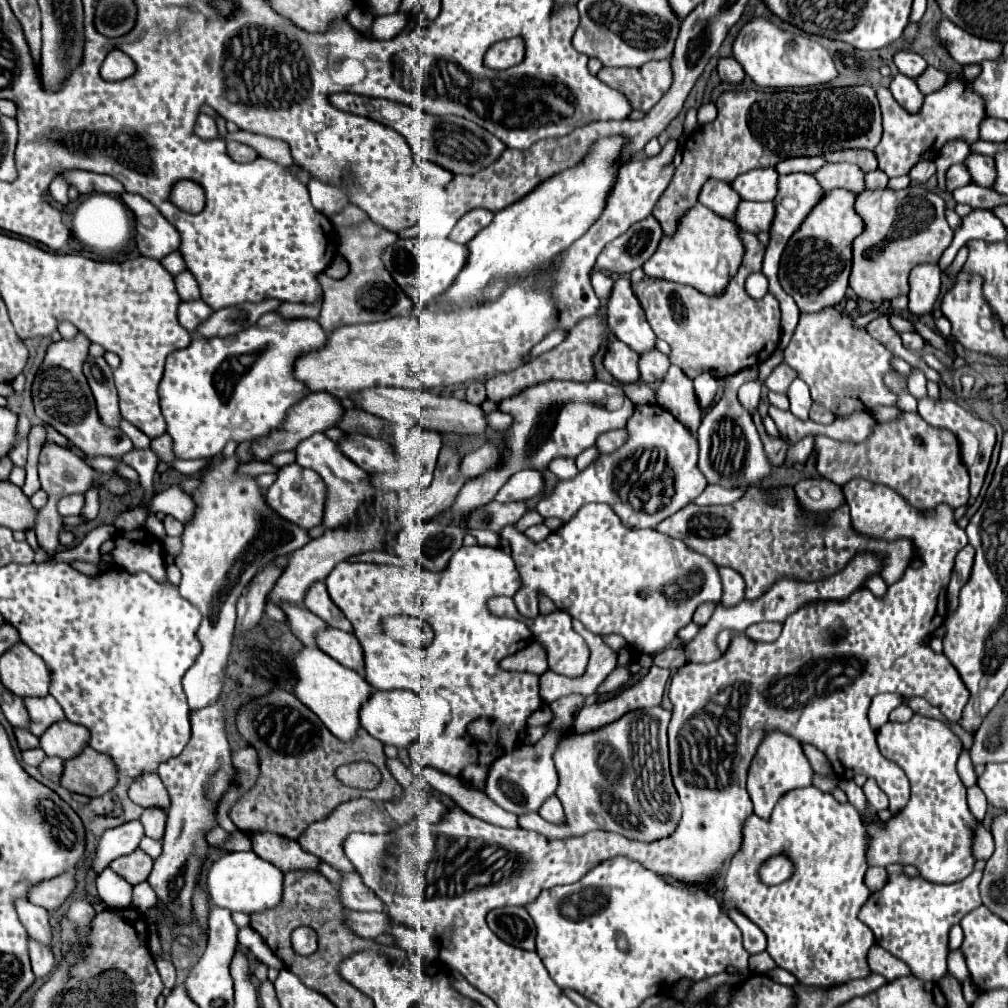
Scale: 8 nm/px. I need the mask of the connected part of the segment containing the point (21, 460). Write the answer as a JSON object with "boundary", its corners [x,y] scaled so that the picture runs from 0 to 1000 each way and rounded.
{"boundary":[[[26,437],[18,438],[18,442],[8,450],[8,454],[10,454],[16,462],[24,464],[24,462],[26,462]]]}

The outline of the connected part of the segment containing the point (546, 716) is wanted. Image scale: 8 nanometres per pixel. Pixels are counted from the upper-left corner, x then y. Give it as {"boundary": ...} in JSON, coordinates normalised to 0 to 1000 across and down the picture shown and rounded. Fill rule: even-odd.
{"boundary":[[[540,700],[538,704],[530,706],[526,712],[524,712],[524,720],[544,720],[548,716],[548,704],[544,700]]]}

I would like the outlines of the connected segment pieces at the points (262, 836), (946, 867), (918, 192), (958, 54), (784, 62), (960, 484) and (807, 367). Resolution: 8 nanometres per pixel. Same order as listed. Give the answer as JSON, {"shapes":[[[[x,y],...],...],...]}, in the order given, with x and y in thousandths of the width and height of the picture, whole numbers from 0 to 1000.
{"shapes":[[[[254,825],[250,827],[250,839],[258,851],[266,853],[282,867],[290,863],[315,863],[317,857],[317,853],[308,845],[302,845],[294,833],[276,827]]],[[[907,708],[901,716],[879,716],[875,724],[871,724],[871,742],[873,746],[889,756],[901,770],[905,780],[905,790],[901,800],[885,810],[879,817],[872,819],[868,815],[858,817],[861,825],[861,855],[863,859],[881,859],[881,857],[905,857],[913,863],[913,869],[931,875],[931,877],[944,877],[956,873],[966,863],[966,849],[962,843],[964,825],[968,819],[968,812],[960,804],[958,798],[958,780],[950,772],[948,754],[952,750],[952,732],[946,726],[940,726],[937,716]]],[[[903,183],[899,188],[859,188],[849,196],[849,210],[857,216],[857,230],[847,238],[847,258],[843,272],[843,286],[853,298],[863,298],[873,302],[877,296],[887,296],[901,292],[903,268],[911,262],[929,262],[935,250],[944,242],[944,226],[938,220],[938,200],[919,188],[913,183]]],[[[940,18],[933,20],[931,38],[938,46],[942,56],[950,63],[956,63],[956,65],[974,63],[976,60],[988,60],[988,58],[992,58],[992,54],[996,50],[996,44],[968,38],[968,36],[956,32],[954,28],[950,28],[948,24],[944,24]]],[[[748,18],[734,30],[728,42],[728,58],[754,87],[798,87],[825,81],[831,75],[819,48],[798,40],[798,36],[778,32],[758,18]]],[[[897,409],[887,419],[869,421],[867,431],[859,438],[853,438],[853,440],[829,438],[821,433],[810,433],[810,448],[812,448],[810,464],[823,478],[837,482],[839,478],[843,478],[847,474],[857,474],[861,478],[881,482],[881,484],[889,486],[911,508],[925,508],[933,500],[940,500],[944,506],[948,506],[952,502],[958,502],[962,496],[962,488],[960,488],[962,474],[960,474],[960,466],[958,466],[956,458],[952,456],[952,442],[950,442],[948,433],[942,427],[927,425],[927,423],[919,421],[913,415],[913,411]]],[[[827,304],[812,310],[794,310],[792,323],[778,347],[778,359],[802,381],[808,399],[821,405],[829,415],[839,415],[851,407],[865,409],[869,403],[889,403],[891,393],[877,379],[877,373],[887,369],[887,355],[885,347],[863,333],[859,323],[849,323],[843,312]]]]}

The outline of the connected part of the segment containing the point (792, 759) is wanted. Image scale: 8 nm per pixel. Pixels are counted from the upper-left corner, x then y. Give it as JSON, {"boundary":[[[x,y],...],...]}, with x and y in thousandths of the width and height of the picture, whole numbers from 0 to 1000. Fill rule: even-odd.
{"boundary":[[[764,726],[754,738],[744,762],[742,762],[742,786],[748,796],[748,808],[754,812],[762,812],[768,798],[784,784],[798,782],[806,778],[806,760],[794,740],[786,730],[776,726]]]}

